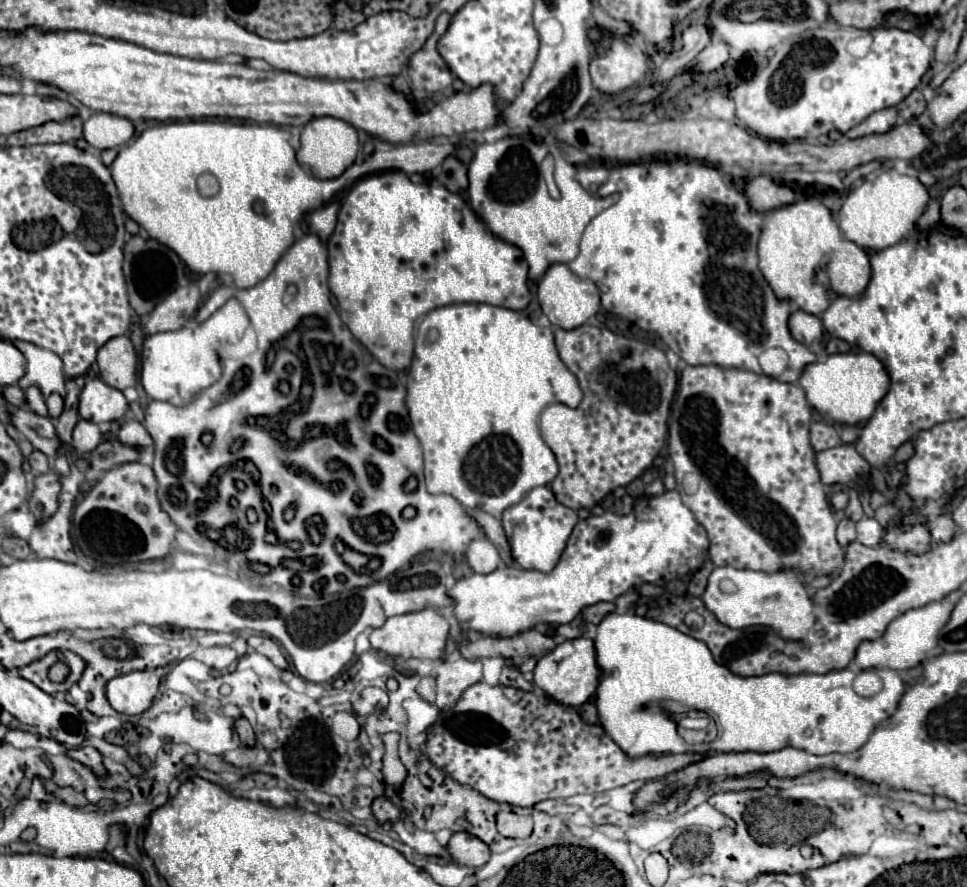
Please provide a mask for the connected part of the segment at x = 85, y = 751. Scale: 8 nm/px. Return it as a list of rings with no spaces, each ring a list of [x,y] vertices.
[[[84,745],[84,747],[72,749],[72,751],[70,751],[70,757],[76,759],[76,761],[80,761],[80,763],[84,763],[86,767],[90,767],[90,769],[94,771],[96,777],[104,777],[104,775],[108,775],[106,767],[102,765],[102,755],[98,757],[98,751],[96,751],[94,747],[86,747],[86,745]]]

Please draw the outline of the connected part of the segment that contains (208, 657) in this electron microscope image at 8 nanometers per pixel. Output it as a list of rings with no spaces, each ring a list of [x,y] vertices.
[[[206,647],[206,649],[196,651],[196,659],[202,661],[204,665],[208,665],[208,667],[224,669],[232,661],[236,661],[236,653],[230,647]]]

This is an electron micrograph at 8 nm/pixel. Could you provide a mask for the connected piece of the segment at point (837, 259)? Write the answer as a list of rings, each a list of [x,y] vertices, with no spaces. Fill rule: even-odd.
[[[810,199],[796,201],[796,203],[790,203],[790,205],[784,205],[784,207],[778,207],[778,209],[772,209],[766,213],[764,223],[762,223],[760,243],[758,243],[758,267],[778,299],[788,299],[790,303],[798,305],[802,311],[808,311],[810,315],[824,313],[836,297],[842,297],[842,295],[860,297],[866,291],[868,279],[872,273],[870,255],[862,247],[842,239],[840,229],[832,217],[832,211],[822,201],[816,201],[816,199],[814,201],[810,201]],[[820,269],[828,277],[826,283],[816,281],[816,273]]]

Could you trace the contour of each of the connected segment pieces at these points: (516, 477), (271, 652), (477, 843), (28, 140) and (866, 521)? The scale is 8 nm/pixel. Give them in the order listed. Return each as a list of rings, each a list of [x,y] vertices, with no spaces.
[[[486,303],[446,305],[446,307],[438,307],[434,311],[430,311],[422,319],[422,323],[418,327],[414,361],[412,361],[412,367],[410,367],[410,373],[408,373],[408,393],[406,393],[406,405],[408,405],[410,417],[412,417],[412,427],[414,427],[416,437],[420,439],[422,451],[424,451],[424,475],[426,475],[428,491],[430,493],[452,495],[464,507],[468,507],[468,509],[484,509],[486,513],[500,519],[504,509],[516,505],[532,487],[552,483],[554,477],[558,475],[556,457],[548,449],[548,445],[544,443],[544,439],[540,435],[540,427],[538,427],[538,417],[540,417],[542,409],[552,405],[552,403],[564,403],[568,407],[576,407],[580,403],[580,399],[582,399],[582,391],[578,387],[578,379],[576,379],[576,375],[572,375],[568,371],[568,367],[564,367],[564,363],[562,363],[562,359],[560,359],[560,355],[556,351],[552,327],[534,325],[520,311],[512,311],[512,309],[506,309],[506,307],[494,307],[494,305],[486,305]]]
[[[254,635],[254,637],[248,639],[248,645],[250,645],[254,651],[262,653],[264,657],[268,657],[278,669],[288,669],[288,661],[286,661],[280,645],[278,645],[274,639],[270,639],[270,637],[266,637],[266,635]]]
[[[454,833],[450,837],[446,849],[448,849],[450,857],[454,859],[454,863],[458,863],[460,867],[478,869],[478,867],[486,865],[490,859],[488,845],[468,833]]]
[[[74,115],[66,121],[48,121],[44,125],[16,131],[8,135],[6,145],[36,145],[36,143],[72,143],[82,139],[82,117]]]
[[[864,517],[864,519],[860,519],[858,523],[856,523],[856,541],[860,541],[862,545],[866,545],[866,547],[876,547],[876,545],[880,545],[880,541],[882,541],[882,535],[884,535],[884,529],[882,529],[882,525],[876,521],[876,519],[872,519],[872,517]]]

